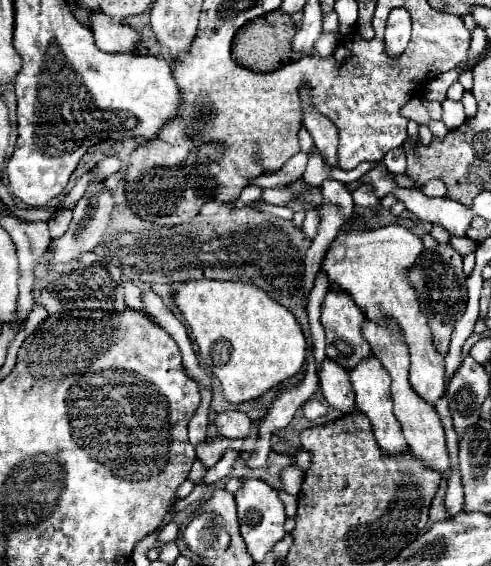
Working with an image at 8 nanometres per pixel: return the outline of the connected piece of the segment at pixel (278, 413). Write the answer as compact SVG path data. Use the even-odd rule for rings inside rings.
M310 358L310 364L306 368L306 376L304 380L290 388L290 390L284 390L270 406L266 418L260 422L260 430L258 430L258 440L256 440L256 448L248 460L248 464L266 464L268 460L268 452L272 450L272 434L276 428L284 428L288 426L288 422L292 420L294 412L306 402L310 400L310 396L316 392L318 388L318 382L312 382L312 378L318 378L316 376L316 368L314 368L314 360Z

